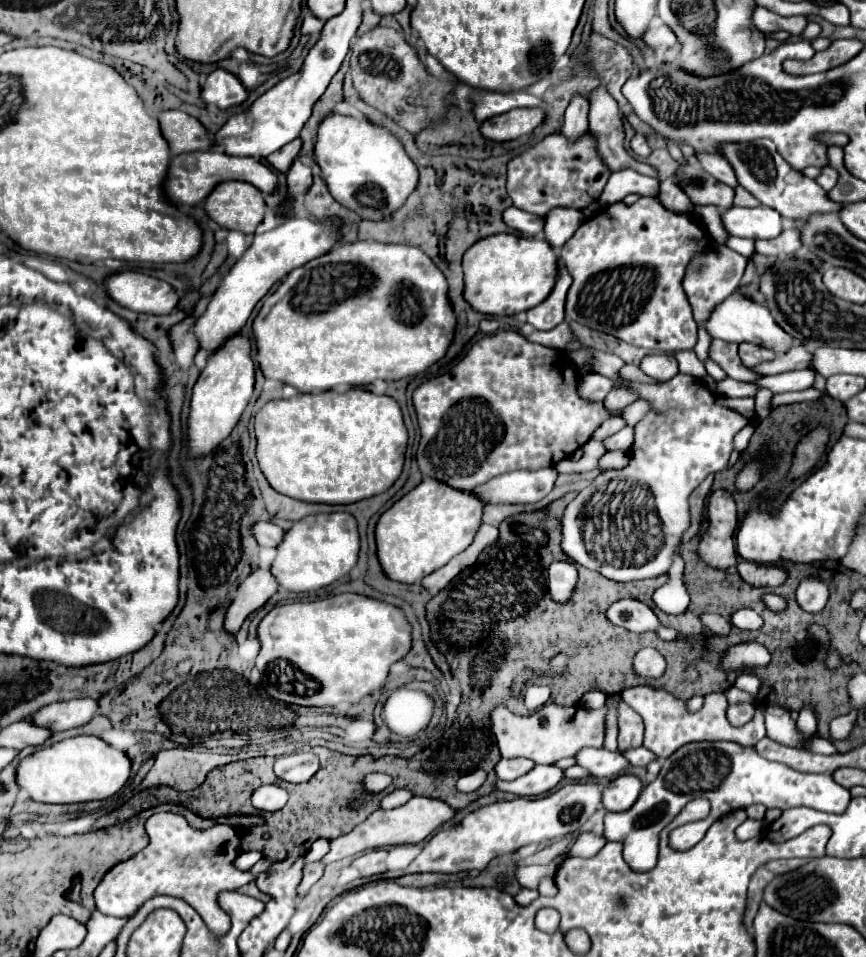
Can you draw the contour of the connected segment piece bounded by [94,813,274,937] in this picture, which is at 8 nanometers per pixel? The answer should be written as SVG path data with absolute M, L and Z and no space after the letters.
M156 813L146 821L146 831L150 835L150 845L130 857L124 863L114 865L100 881L94 897L96 907L104 915L132 917L140 905L156 895L170 895L190 903L214 935L222 937L230 929L230 917L218 905L218 893L236 891L242 885L254 881L258 873L268 871L274 861L258 861L252 871L242 873L234 867L234 859L240 853L240 831L230 825L214 825L206 831L192 829L186 819L178 813Z

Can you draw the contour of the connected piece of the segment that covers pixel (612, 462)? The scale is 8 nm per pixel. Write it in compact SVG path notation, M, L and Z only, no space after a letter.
M606 451L600 457L600 467L612 467L612 469L622 469L628 461L628 453L626 451Z

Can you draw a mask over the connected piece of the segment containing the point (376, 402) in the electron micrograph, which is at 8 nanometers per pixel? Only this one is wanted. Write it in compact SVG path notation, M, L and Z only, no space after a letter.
M358 387L332 389L312 395L298 393L290 399L268 401L254 417L254 431L256 459L272 489L300 501L332 505L356 503L390 489L402 473L408 443L408 431L396 399Z

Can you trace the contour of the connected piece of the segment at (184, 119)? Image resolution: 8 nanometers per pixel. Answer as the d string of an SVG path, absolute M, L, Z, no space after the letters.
M178 109L162 111L158 115L158 123L160 131L164 133L170 145L172 155L212 149L212 137L208 135L208 131L202 127L198 119L194 119L184 111Z

